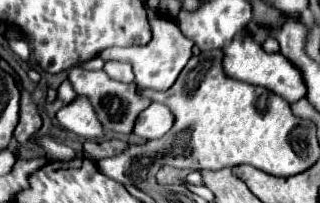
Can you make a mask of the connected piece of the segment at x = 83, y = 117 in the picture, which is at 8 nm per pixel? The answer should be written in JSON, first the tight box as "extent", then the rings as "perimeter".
{"extent":[56,98,104,138],"perimeter":[[[76,98],[76,102],[66,104],[56,114],[56,118],[66,130],[80,134],[84,138],[102,138],[104,136],[102,124],[98,122],[96,112],[90,106],[90,102],[86,102],[86,98]]]}

